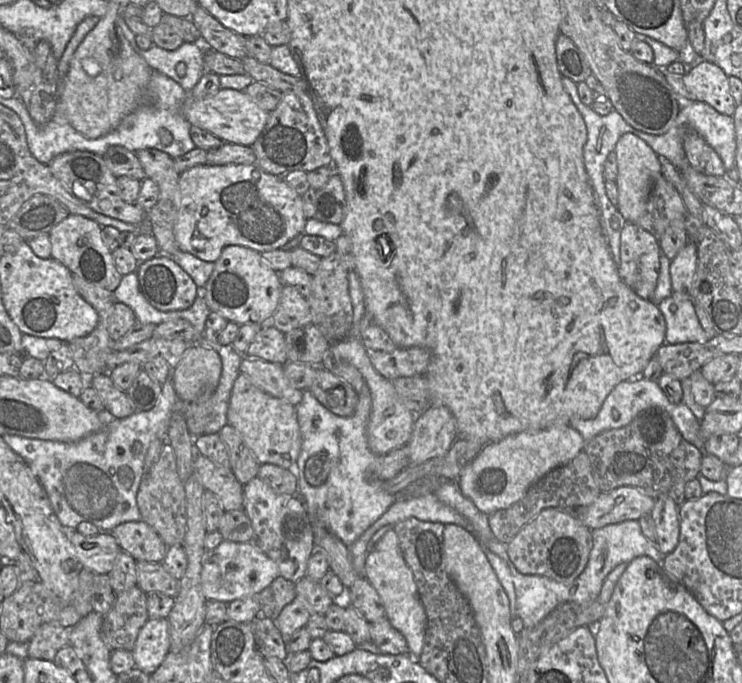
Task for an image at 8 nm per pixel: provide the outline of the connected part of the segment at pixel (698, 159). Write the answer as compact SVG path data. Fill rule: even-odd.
M683 127L683 148L690 166L706 175L722 177L726 169L720 156L703 138L688 127Z

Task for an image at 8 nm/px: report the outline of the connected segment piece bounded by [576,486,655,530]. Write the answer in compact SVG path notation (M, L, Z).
M624 486L602 492L586 511L576 518L593 530L626 520L638 520L650 513L654 503L654 497L637 488Z

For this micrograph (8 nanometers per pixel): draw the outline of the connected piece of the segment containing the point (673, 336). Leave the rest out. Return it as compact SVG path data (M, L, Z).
M674 292L657 305L665 318L665 343L705 343L709 340L698 320L695 303L687 294Z

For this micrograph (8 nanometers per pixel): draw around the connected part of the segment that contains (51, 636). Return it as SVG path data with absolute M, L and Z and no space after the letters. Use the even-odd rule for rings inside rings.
M58 623L42 624L27 643L28 658L53 661L61 648L70 645L70 628Z

